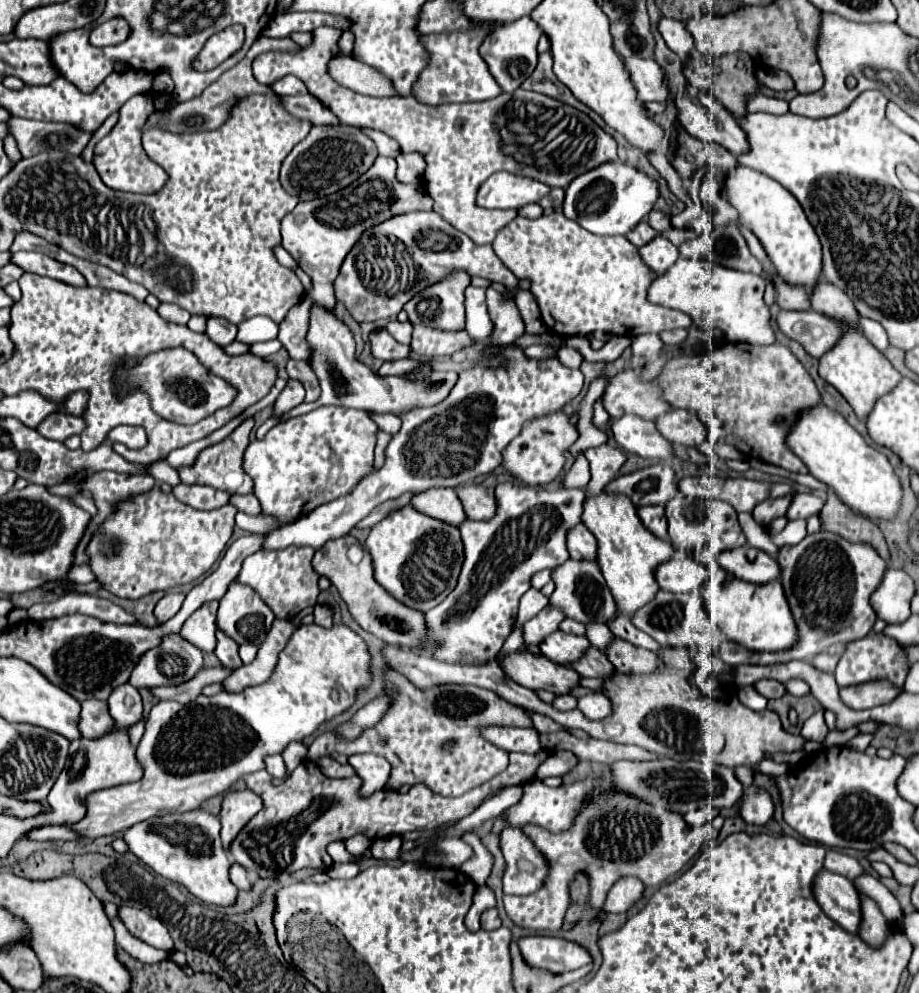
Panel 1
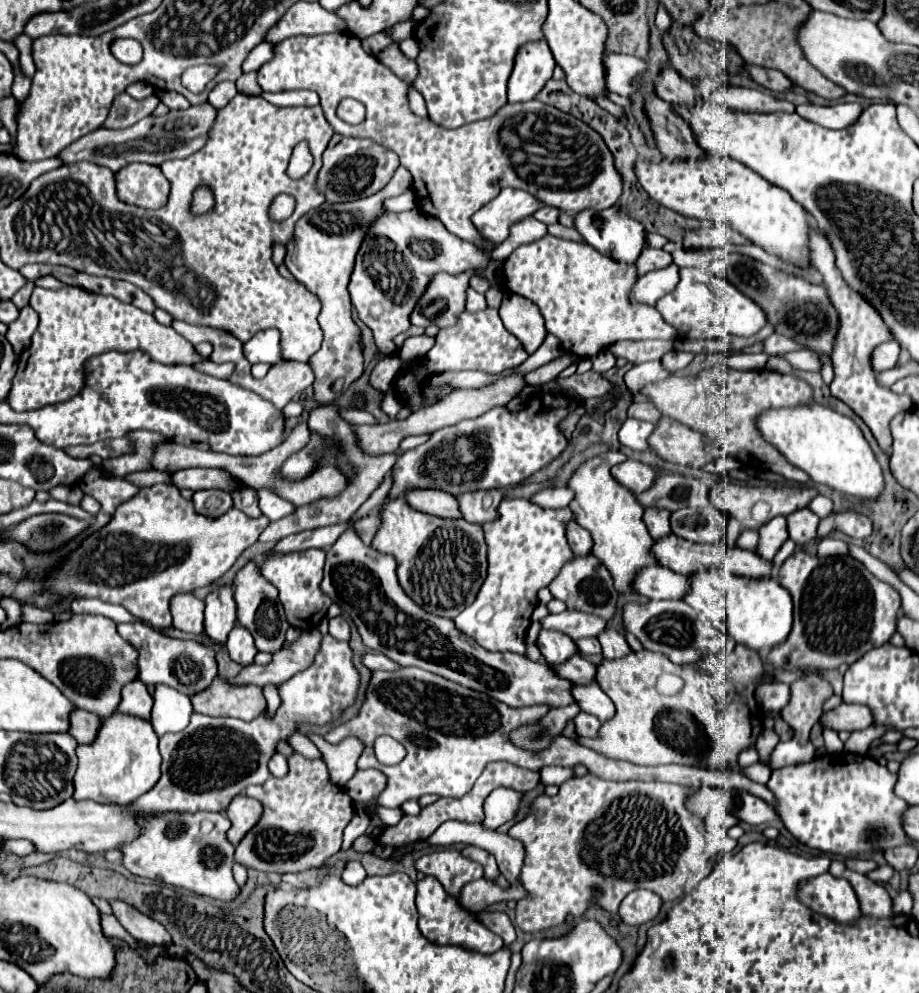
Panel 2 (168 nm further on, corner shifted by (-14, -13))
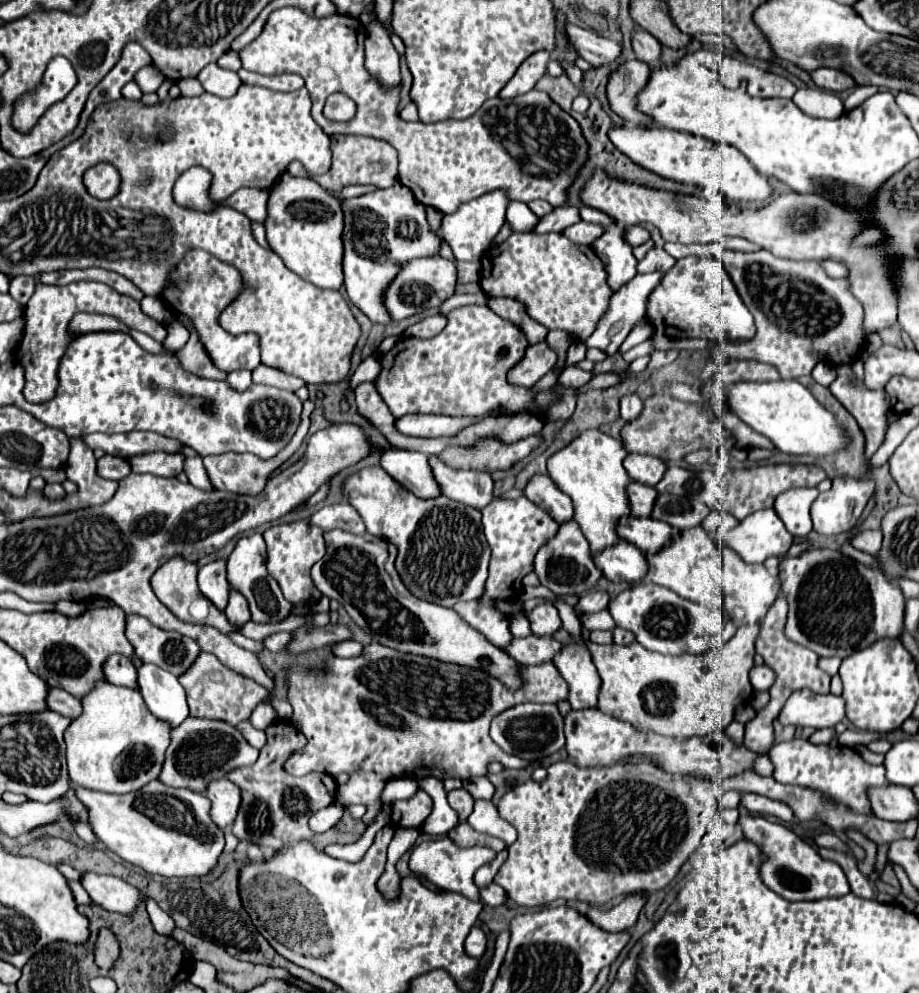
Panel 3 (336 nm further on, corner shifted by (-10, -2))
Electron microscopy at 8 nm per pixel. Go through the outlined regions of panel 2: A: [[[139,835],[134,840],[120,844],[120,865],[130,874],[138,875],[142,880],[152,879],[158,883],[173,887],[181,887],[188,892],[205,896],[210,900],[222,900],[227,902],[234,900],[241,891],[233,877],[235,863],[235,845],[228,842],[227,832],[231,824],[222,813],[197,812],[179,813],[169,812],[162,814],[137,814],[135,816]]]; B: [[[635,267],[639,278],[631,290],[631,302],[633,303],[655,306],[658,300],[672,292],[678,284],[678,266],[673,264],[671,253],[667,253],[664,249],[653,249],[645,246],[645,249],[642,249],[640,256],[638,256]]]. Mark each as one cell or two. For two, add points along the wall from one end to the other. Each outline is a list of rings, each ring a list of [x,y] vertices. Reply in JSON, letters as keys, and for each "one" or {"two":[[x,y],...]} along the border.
{"A":"one","B":{"two":[[673,264],[663,269],[650,270],[639,277]]}}

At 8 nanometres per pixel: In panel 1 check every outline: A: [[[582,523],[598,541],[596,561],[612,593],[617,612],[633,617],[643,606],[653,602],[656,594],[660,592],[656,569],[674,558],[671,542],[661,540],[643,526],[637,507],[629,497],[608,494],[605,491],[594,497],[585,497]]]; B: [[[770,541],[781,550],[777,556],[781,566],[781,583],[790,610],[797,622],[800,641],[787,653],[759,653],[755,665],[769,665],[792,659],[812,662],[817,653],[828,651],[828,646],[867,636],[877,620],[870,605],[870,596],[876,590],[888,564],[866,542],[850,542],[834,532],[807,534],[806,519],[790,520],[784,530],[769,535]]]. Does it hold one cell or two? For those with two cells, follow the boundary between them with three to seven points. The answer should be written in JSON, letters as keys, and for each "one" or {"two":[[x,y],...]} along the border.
{"A":"one","B":{"two":[[807,534],[797,544],[785,545],[780,548]]}}

